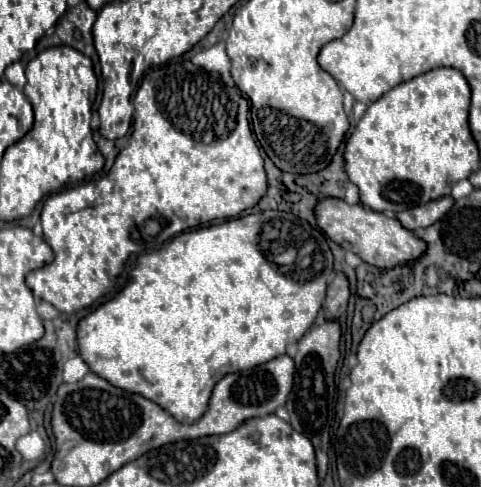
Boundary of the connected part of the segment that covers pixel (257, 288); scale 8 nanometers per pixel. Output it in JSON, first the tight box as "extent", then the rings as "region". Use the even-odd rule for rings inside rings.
{"extent":[78,210,332,424],"region":[[[266,210],[266,212],[260,212],[260,214],[232,218],[232,220],[218,224],[218,226],[206,226],[206,228],[190,230],[190,232],[178,234],[160,250],[138,256],[136,266],[130,272],[130,282],[112,300],[100,304],[96,310],[92,310],[88,316],[84,316],[78,322],[78,352],[80,352],[82,360],[88,364],[92,374],[108,380],[116,388],[122,388],[122,390],[132,392],[132,394],[140,394],[140,396],[156,402],[174,420],[178,420],[182,424],[188,424],[188,420],[190,420],[190,424],[192,424],[208,408],[208,398],[212,394],[212,388],[216,386],[216,382],[222,376],[226,376],[230,372],[254,368],[258,364],[264,364],[264,362],[284,354],[288,344],[298,342],[310,330],[310,326],[314,324],[314,320],[316,320],[316,316],[322,308],[322,302],[324,302],[324,296],[326,296],[326,278],[330,274],[332,274],[332,252],[326,244],[326,236],[320,230],[312,228],[306,220],[302,220],[294,214]],[[288,250],[292,250],[296,256],[290,258],[290,260],[284,260],[284,254]]]}

